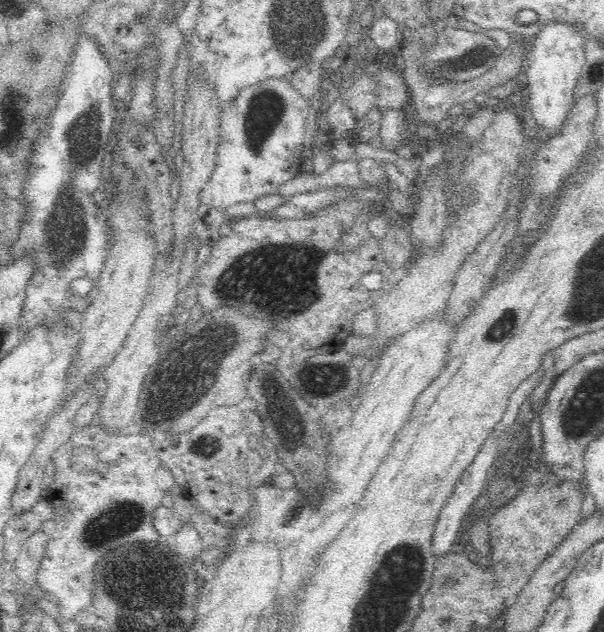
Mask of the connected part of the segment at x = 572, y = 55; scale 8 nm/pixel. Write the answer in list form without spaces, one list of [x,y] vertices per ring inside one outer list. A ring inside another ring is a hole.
[[[551,22],[534,36],[528,54],[524,58],[524,69],[528,78],[527,106],[541,128],[543,136],[558,133],[565,124],[569,111],[576,103],[574,97],[578,76],[585,64],[585,36],[567,22]]]

